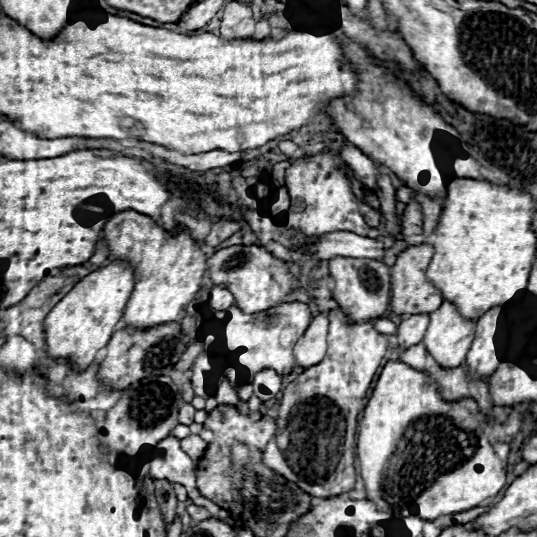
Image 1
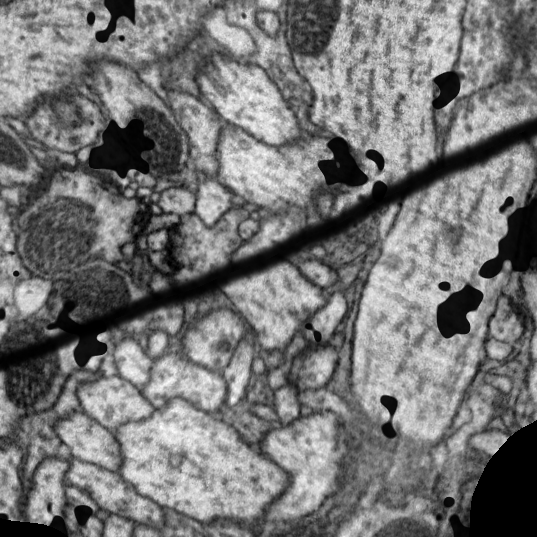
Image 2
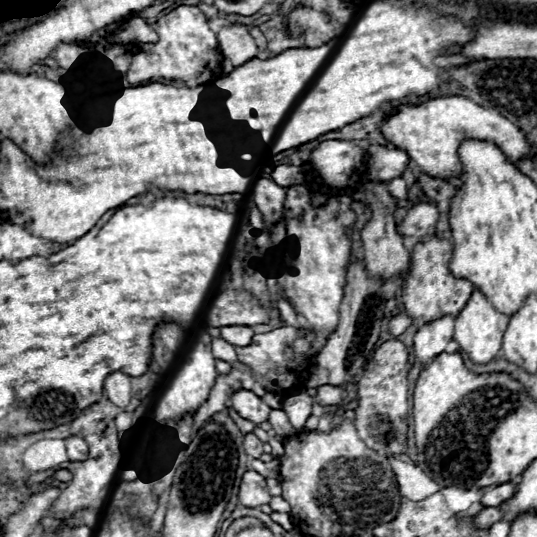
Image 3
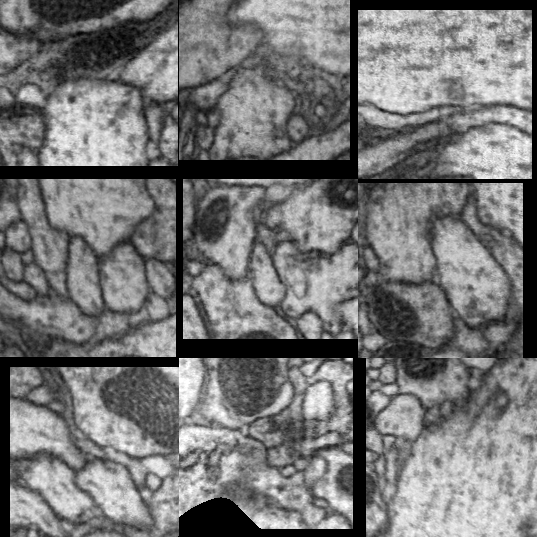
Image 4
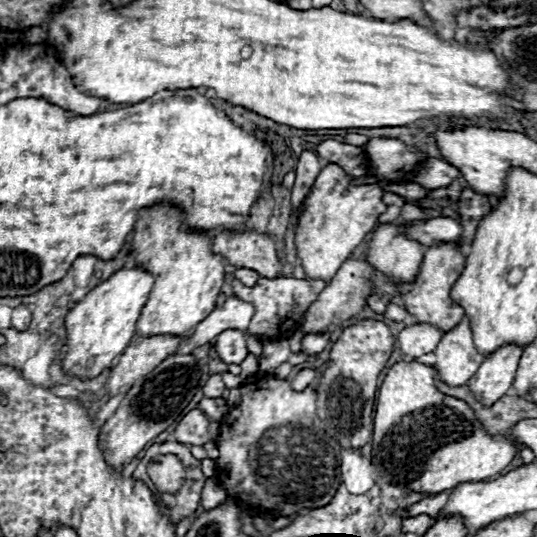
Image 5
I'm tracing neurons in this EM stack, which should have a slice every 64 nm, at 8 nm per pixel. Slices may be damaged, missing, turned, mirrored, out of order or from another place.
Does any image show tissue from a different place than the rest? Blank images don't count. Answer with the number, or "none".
none

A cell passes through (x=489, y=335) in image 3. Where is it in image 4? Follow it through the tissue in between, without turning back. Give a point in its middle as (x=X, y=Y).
(x=122, y=281)

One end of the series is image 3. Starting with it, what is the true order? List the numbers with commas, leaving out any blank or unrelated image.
3, 5, 2, 1, 4

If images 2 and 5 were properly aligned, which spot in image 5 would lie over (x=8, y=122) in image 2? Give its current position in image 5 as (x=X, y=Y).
(x=185, y=528)

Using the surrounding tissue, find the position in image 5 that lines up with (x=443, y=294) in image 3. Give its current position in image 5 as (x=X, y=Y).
(x=436, y=313)

